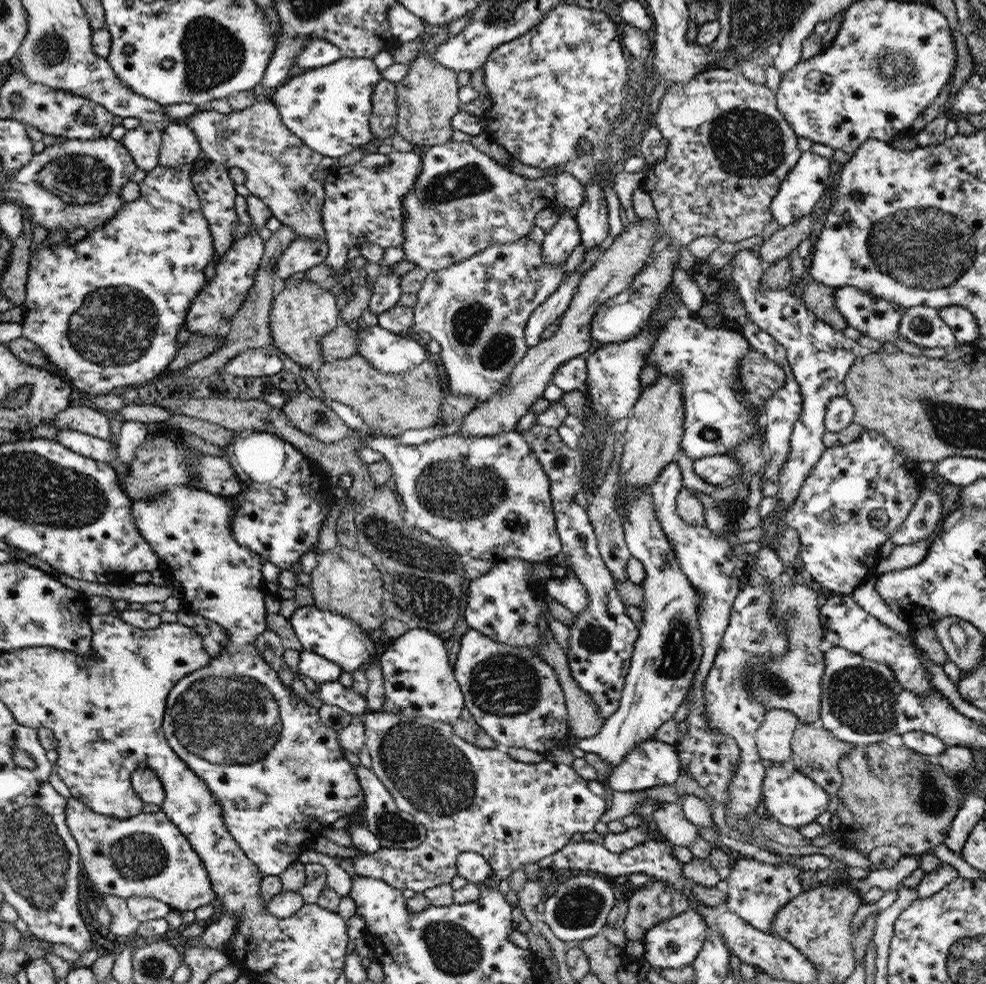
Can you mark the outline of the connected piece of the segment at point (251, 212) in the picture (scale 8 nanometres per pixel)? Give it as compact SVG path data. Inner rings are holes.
M253 195L246 198L247 216L252 221L251 228L248 227L247 234L240 240L233 242L232 247L220 257L216 263L216 274L208 280L204 290L198 294L198 304L190 308L190 324L186 328L192 333L216 333L221 335L226 332L233 315L241 308L247 300L250 287L259 269L259 264L264 256L265 240L259 234L259 229L265 227L273 213L268 205Z

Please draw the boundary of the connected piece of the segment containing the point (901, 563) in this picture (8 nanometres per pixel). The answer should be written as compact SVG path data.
M926 537L920 541L895 546L886 558L877 561L877 572L879 575L888 571L904 570L918 565L926 558L933 538Z

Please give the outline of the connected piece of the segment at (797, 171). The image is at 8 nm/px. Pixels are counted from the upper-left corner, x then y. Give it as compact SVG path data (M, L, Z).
M813 150L803 152L796 166L780 184L778 193L771 200L770 211L774 222L778 222L780 227L784 227L796 222L802 216L812 213L820 197L824 194L825 183L830 178L830 174L832 174L832 170L830 170L828 157Z

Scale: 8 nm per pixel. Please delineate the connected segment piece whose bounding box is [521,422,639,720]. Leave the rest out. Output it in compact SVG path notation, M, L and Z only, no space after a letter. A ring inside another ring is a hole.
M534 422L534 425L526 429L521 435L535 451L535 454L538 456L538 461L542 465L542 469L544 469L544 472L550 479L550 496L556 526L560 536L561 551L564 553L565 560L570 562L568 568L576 574L578 580L584 584L584 588L588 588L586 592L590 594L588 607L584 607L584 611L576 613L574 622L569 626L570 635L568 636L567 658L574 681L578 682L578 685L595 699L597 712L599 712L601 720L606 720L608 716L614 714L619 708L621 693L632 662L636 639L638 639L639 626L628 617L626 605L622 602L618 591L616 591L616 581L612 578L610 571L606 568L603 558L599 553L597 538L592 528L592 523L590 523L588 513L574 500L576 488L580 484L578 473L578 465L581 457L580 450L578 448L569 448L560 438L557 428L548 427L537 422Z

